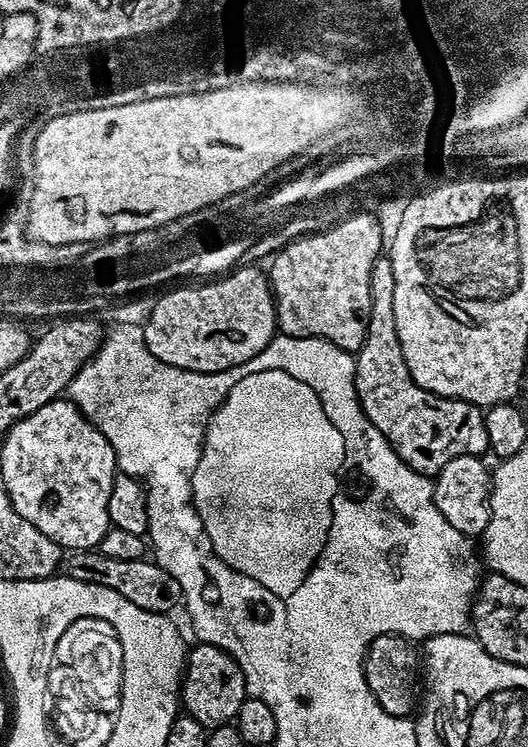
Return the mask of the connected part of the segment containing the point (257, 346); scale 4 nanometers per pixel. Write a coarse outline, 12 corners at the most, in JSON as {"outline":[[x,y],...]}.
{"outline":[[256,268],[176,288],[143,321],[154,358],[242,366],[278,332]]}

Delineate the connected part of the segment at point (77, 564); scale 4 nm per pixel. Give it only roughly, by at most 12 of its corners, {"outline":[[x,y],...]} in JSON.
{"outline":[[72,550],[63,575],[171,613],[184,591],[151,558],[121,562]]}

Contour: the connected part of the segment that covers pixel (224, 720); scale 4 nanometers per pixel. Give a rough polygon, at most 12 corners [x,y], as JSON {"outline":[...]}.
{"outline":[[223,648],[186,656],[179,703],[206,730],[232,724],[244,675]]}

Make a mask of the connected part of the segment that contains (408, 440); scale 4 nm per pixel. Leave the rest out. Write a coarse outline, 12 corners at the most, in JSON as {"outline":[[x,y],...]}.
{"outline":[[376,260],[355,353],[366,418],[435,477],[489,451],[484,412],[422,390],[394,326],[394,266]]}

